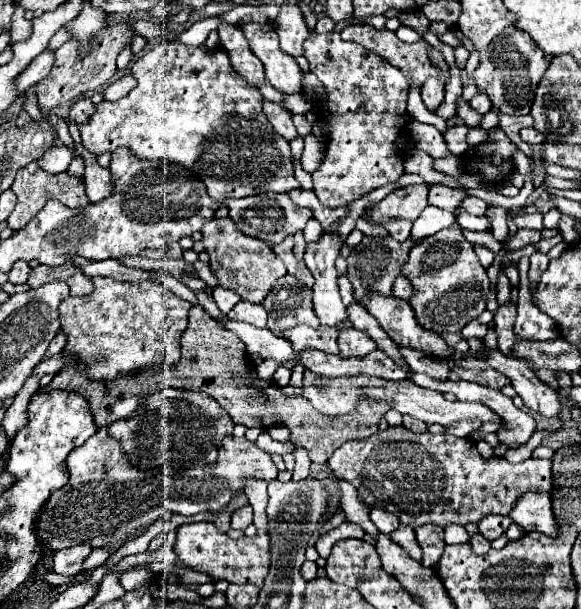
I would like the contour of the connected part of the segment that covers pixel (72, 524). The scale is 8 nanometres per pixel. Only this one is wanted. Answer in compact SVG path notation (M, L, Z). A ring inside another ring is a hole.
M105 427L97 429L77 451L69 453L69 483L57 491L45 505L37 523L37 535L47 549L59 551L79 543L103 547L117 541L127 541L139 527L151 525L167 513L195 515L201 511L219 511L229 503L233 491L243 489L243 479L261 477L271 481L277 477L277 467L271 455L261 451L245 437L229 437L221 445L217 463L213 467L185 469L185 471L137 471L125 463L121 447L115 439L105 435Z

